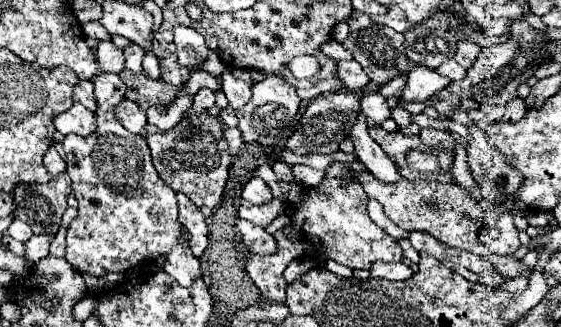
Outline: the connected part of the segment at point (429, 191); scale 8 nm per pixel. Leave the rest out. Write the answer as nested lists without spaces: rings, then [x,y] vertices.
[[[347,171],[345,183],[351,183],[351,181],[361,183],[367,197],[377,199],[383,205],[387,217],[397,227],[401,227],[409,233],[423,231],[423,233],[433,235],[435,239],[439,239],[439,243],[445,243],[447,247],[465,249],[465,251],[489,257],[489,261],[497,267],[497,271],[503,277],[517,277],[525,269],[515,257],[495,257],[495,255],[491,255],[489,249],[485,249],[477,241],[477,231],[483,225],[483,211],[467,189],[463,189],[455,183],[439,183],[439,181],[425,181],[425,179],[415,179],[415,181],[399,179],[393,185],[385,185],[379,179],[375,179],[369,171],[361,171],[357,175],[355,175],[355,171]]]

